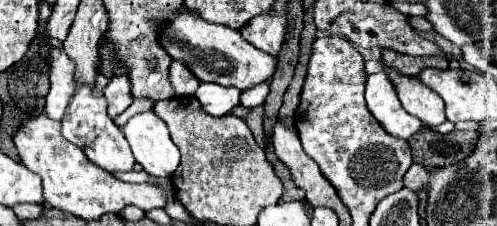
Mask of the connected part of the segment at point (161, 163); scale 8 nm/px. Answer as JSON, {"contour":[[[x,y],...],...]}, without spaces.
{"contour":[[[153,110],[135,114],[123,128],[123,136],[129,142],[135,160],[143,166],[149,176],[169,178],[179,166],[181,155],[165,134],[167,126]]]}

